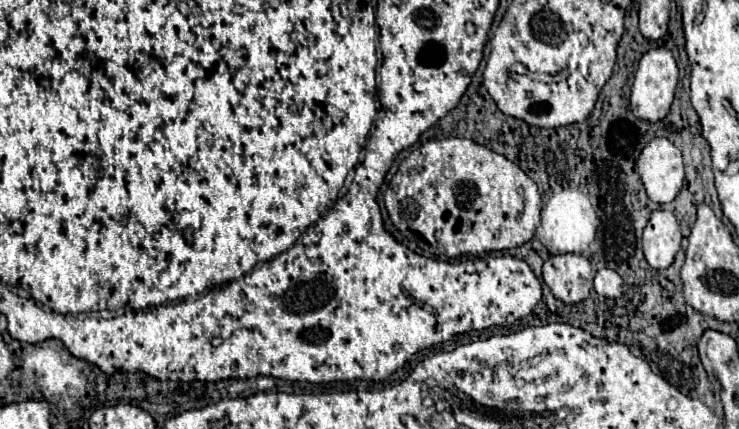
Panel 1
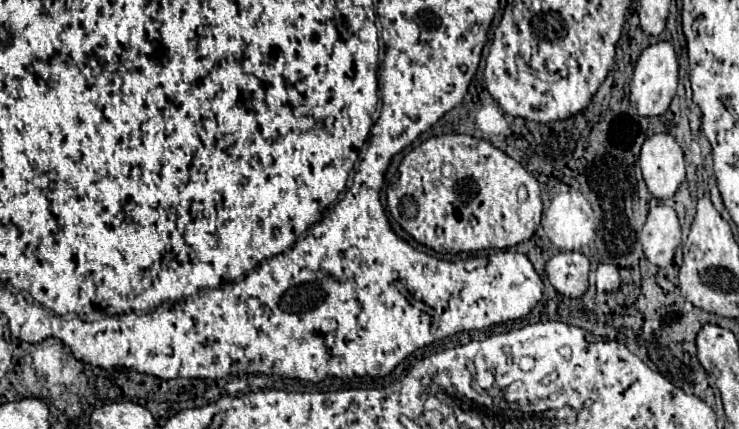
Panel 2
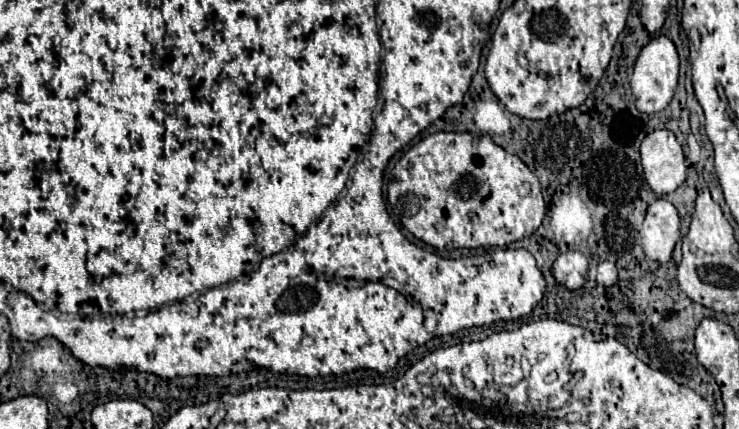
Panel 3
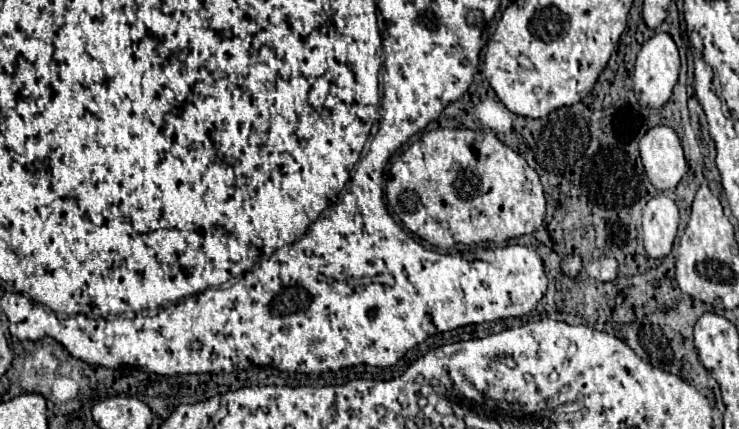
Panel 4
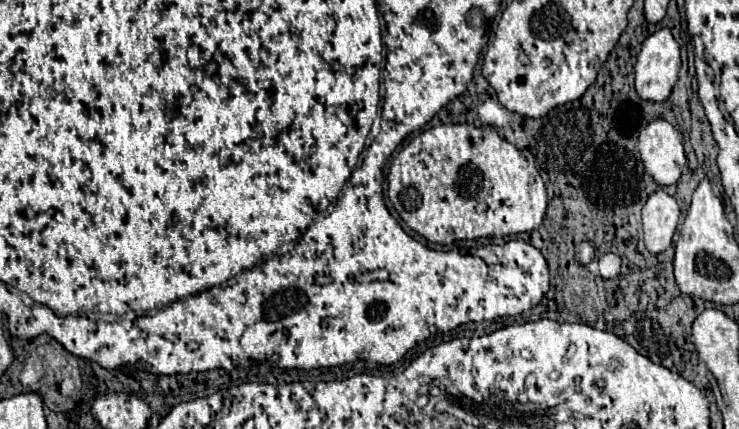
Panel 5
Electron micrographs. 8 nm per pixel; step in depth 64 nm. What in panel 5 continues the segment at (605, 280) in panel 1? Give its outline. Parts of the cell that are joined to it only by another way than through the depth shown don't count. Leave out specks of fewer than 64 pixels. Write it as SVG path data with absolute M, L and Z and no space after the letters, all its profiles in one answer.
M608 252L608 254L602 254L600 260L600 276L602 278L616 278L620 274L620 264L622 264L622 258L614 252Z

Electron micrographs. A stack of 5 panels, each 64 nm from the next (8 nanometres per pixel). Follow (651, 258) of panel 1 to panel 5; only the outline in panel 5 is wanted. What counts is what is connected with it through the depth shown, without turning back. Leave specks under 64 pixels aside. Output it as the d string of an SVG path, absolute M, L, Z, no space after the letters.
M662 188L650 194L648 202L642 208L642 226L646 248L652 254L660 254L672 244L678 218L680 208L674 196L670 196Z

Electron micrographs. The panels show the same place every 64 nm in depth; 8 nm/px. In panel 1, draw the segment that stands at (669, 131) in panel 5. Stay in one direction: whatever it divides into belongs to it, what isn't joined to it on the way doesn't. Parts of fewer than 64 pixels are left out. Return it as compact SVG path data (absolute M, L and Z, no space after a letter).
M654 138L638 158L638 172L652 202L672 202L684 184L682 152L668 138Z

